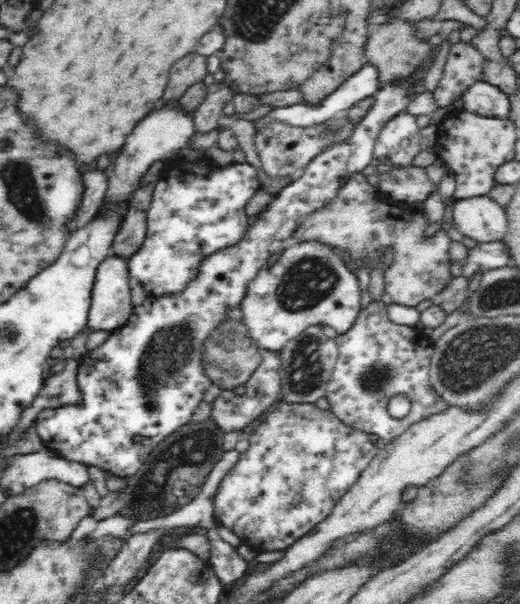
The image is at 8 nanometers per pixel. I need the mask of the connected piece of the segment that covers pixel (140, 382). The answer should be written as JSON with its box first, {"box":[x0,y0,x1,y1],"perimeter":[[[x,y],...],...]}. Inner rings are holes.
{"box":[34,84,409,478],"perimeter":[[[387,84],[385,88],[379,88],[373,98],[373,106],[364,119],[358,122],[350,138],[318,154],[306,166],[304,173],[298,179],[283,187],[281,194],[267,208],[267,212],[251,224],[249,232],[243,234],[242,241],[236,245],[227,246],[227,249],[219,250],[210,257],[203,258],[203,262],[199,262],[198,274],[182,293],[163,294],[163,298],[132,308],[127,322],[119,327],[115,334],[111,334],[111,338],[101,348],[89,354],[83,354],[83,362],[78,366],[77,375],[77,382],[83,393],[82,403],[43,409],[37,415],[34,425],[45,448],[67,458],[67,461],[83,463],[87,468],[96,466],[115,477],[129,478],[134,477],[148,462],[148,456],[158,444],[161,444],[170,434],[175,433],[180,426],[185,426],[192,421],[194,410],[203,401],[203,396],[212,385],[210,378],[203,373],[202,358],[203,344],[207,341],[209,332],[227,320],[227,314],[225,314],[227,308],[237,306],[243,301],[247,282],[253,280],[259,270],[267,264],[271,252],[281,250],[281,242],[293,236],[299,222],[331,202],[331,198],[337,194],[337,190],[343,184],[341,176],[360,173],[371,162],[381,130],[385,128],[389,120],[404,112],[409,104],[409,90],[399,88],[399,84]],[[151,400],[156,402],[154,411],[145,407],[145,404],[149,404]],[[134,437],[141,437],[140,442],[135,444]]]}

